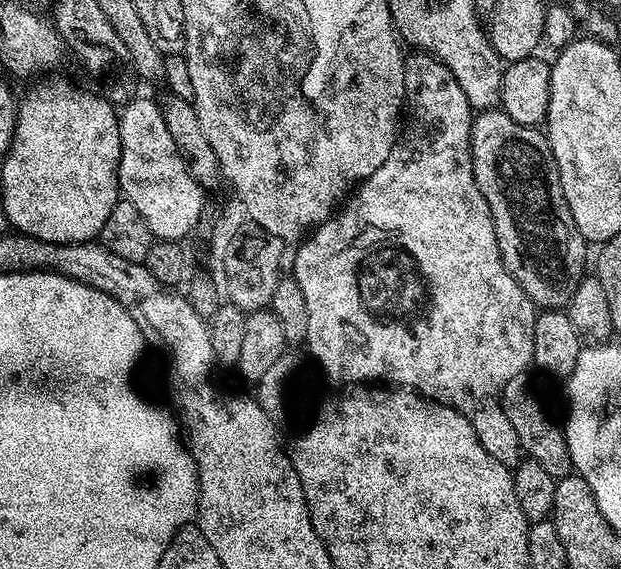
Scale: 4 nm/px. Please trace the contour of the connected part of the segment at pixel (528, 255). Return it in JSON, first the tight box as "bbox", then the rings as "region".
{"bbox":[471,107,589,309],"region":[[[499,107],[476,112],[471,122],[471,166],[477,187],[489,203],[501,259],[513,279],[517,279],[525,295],[537,307],[557,309],[566,306],[585,276],[583,268],[587,265],[589,243],[581,231],[577,231],[569,203],[565,203],[565,191],[561,191],[557,163],[546,132],[509,119],[509,115]]]}

